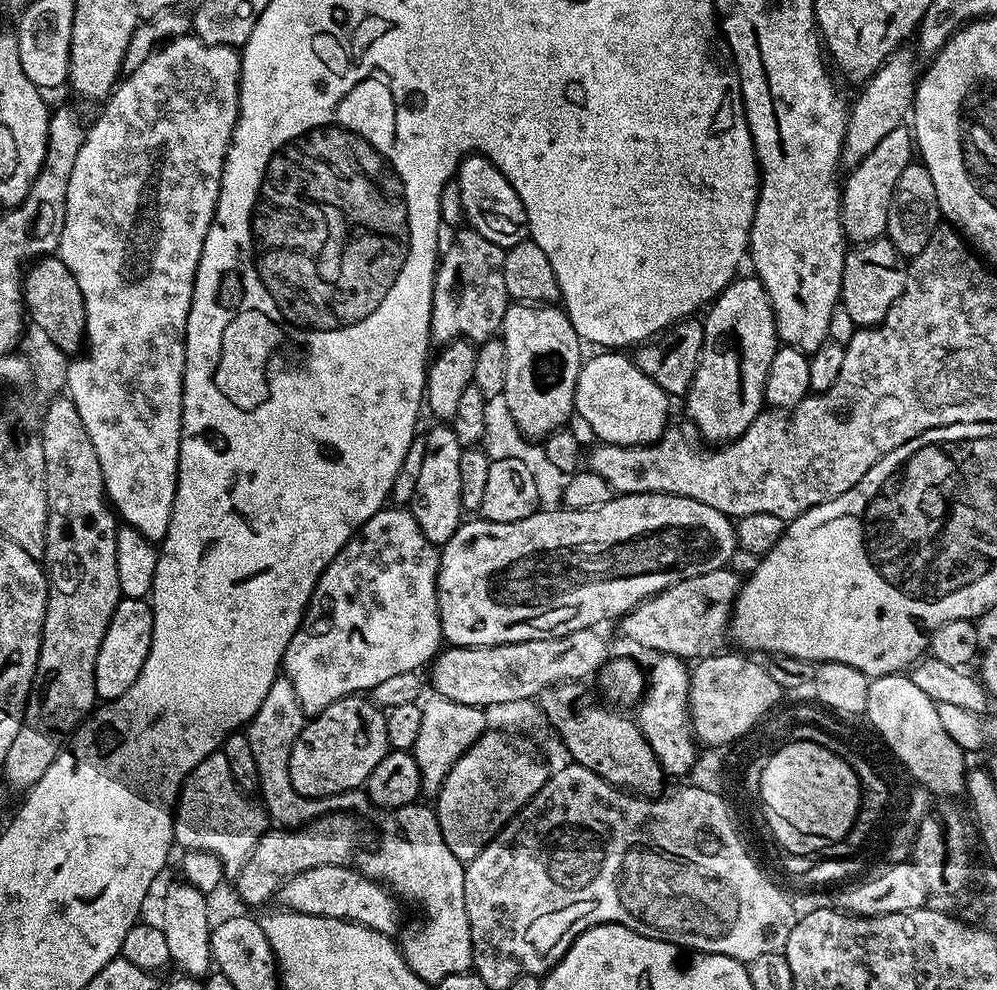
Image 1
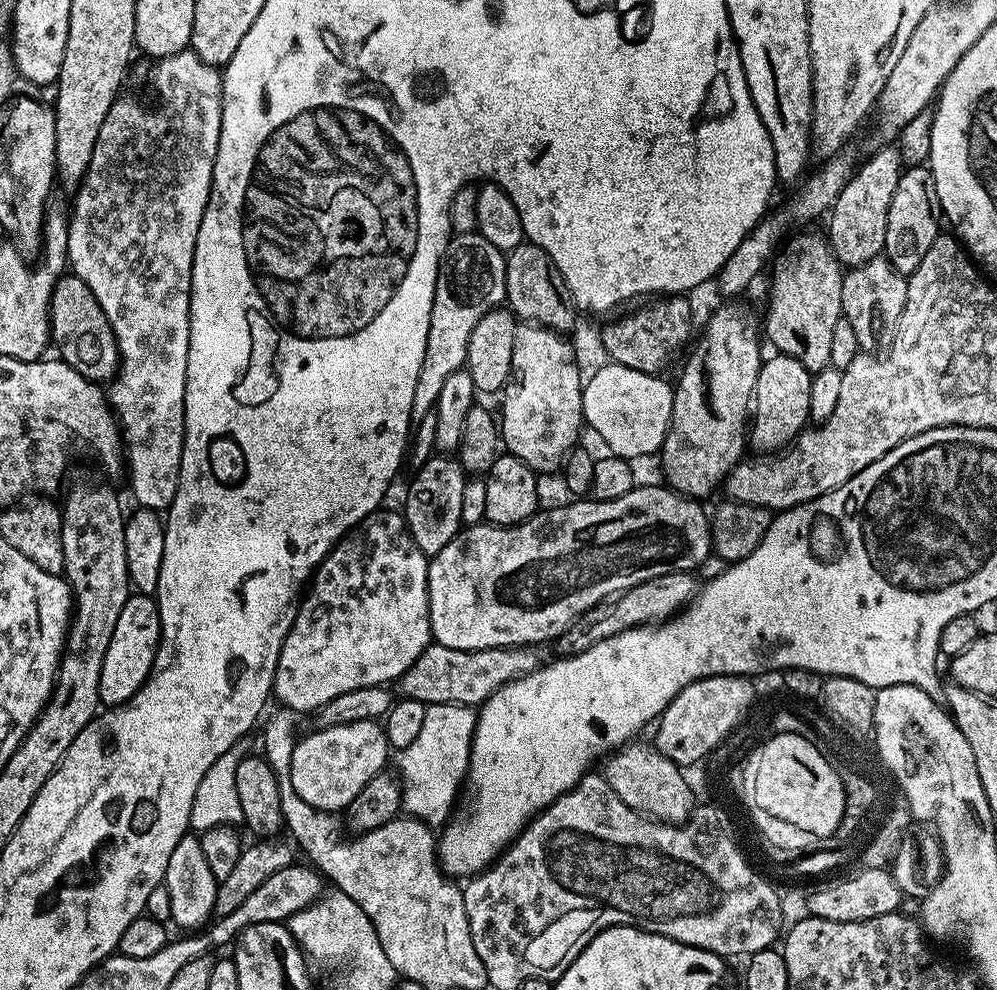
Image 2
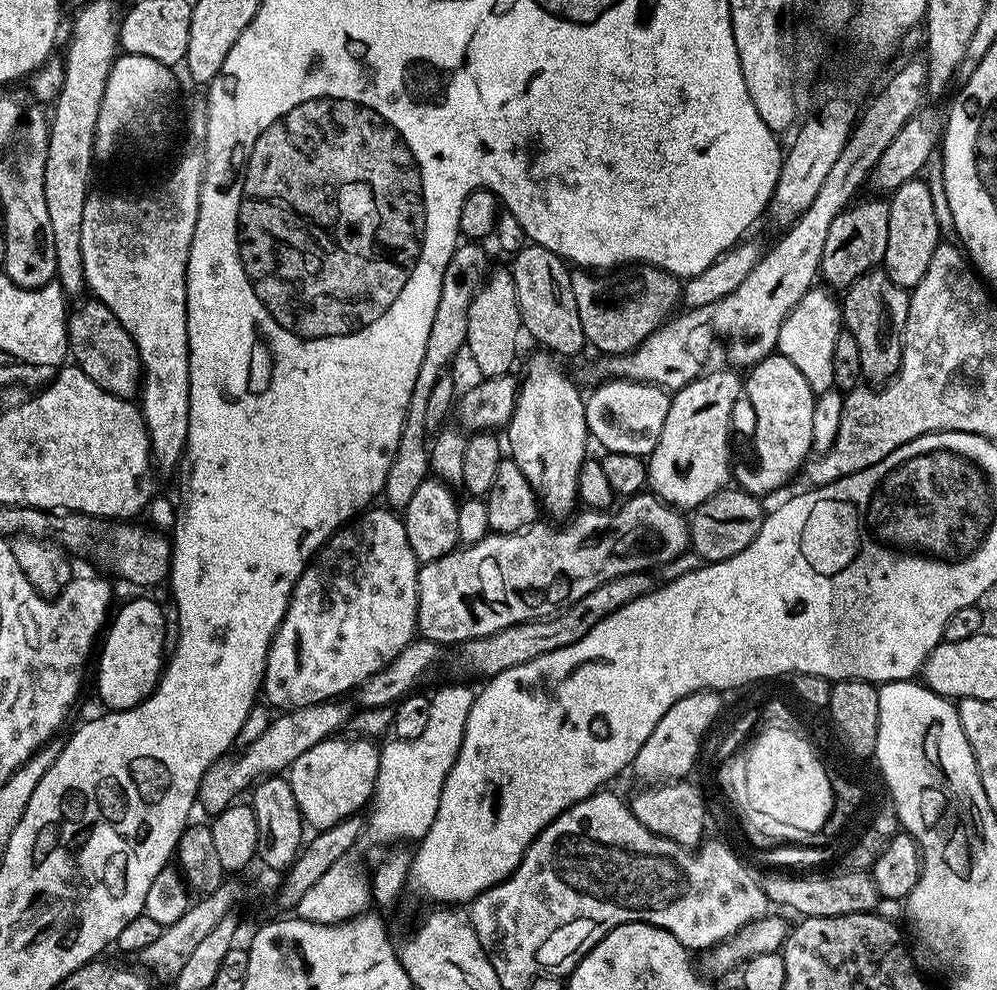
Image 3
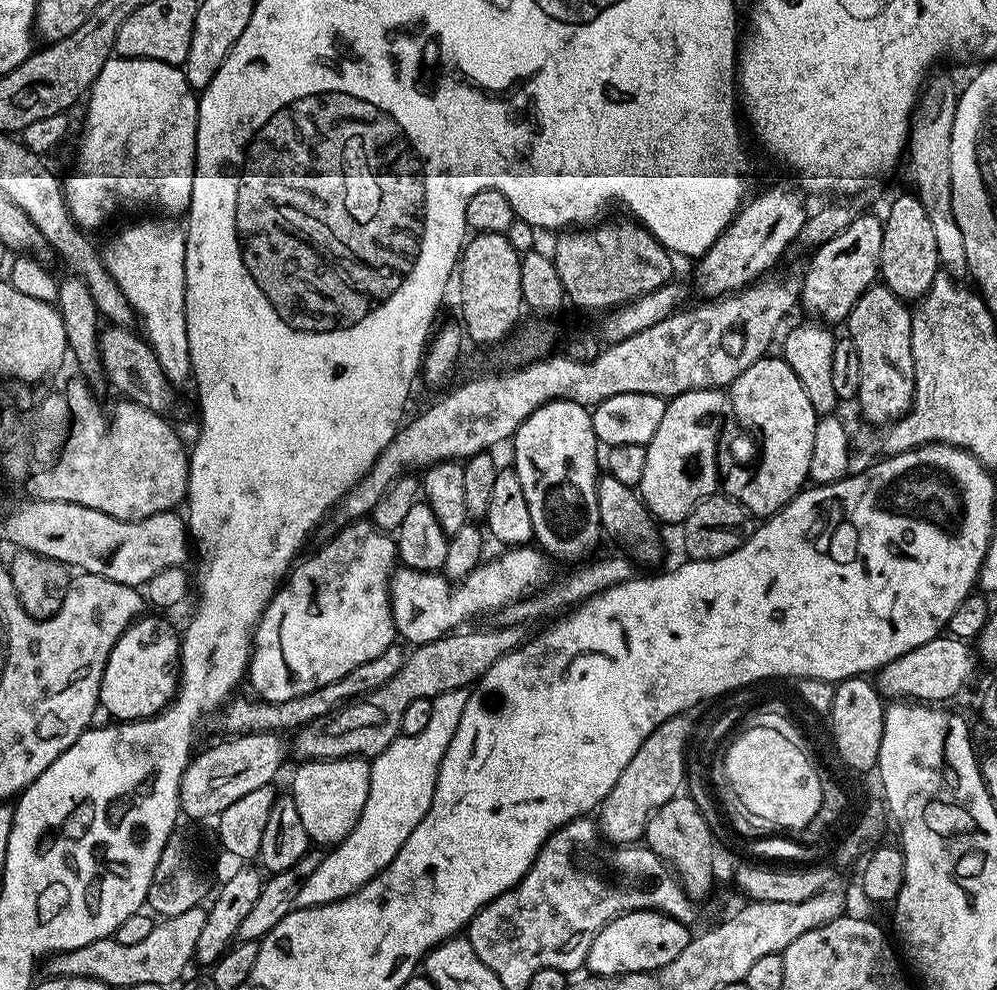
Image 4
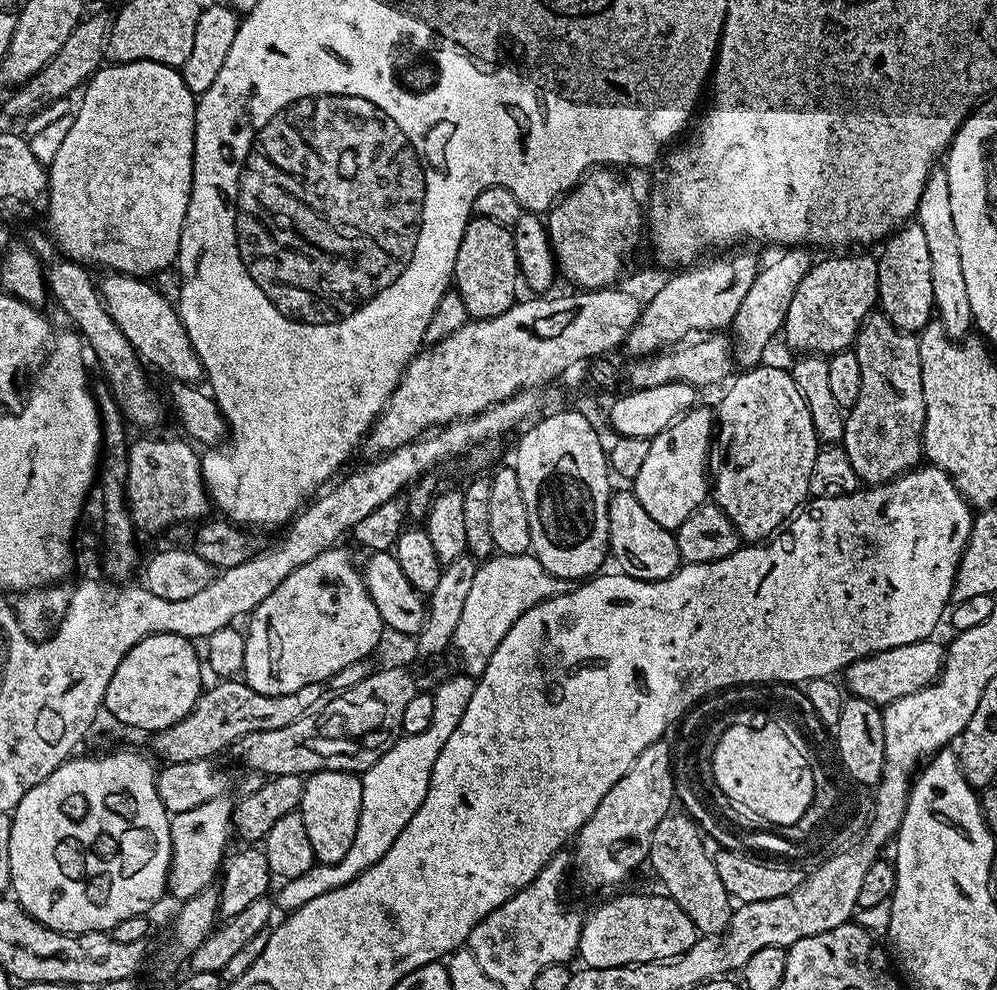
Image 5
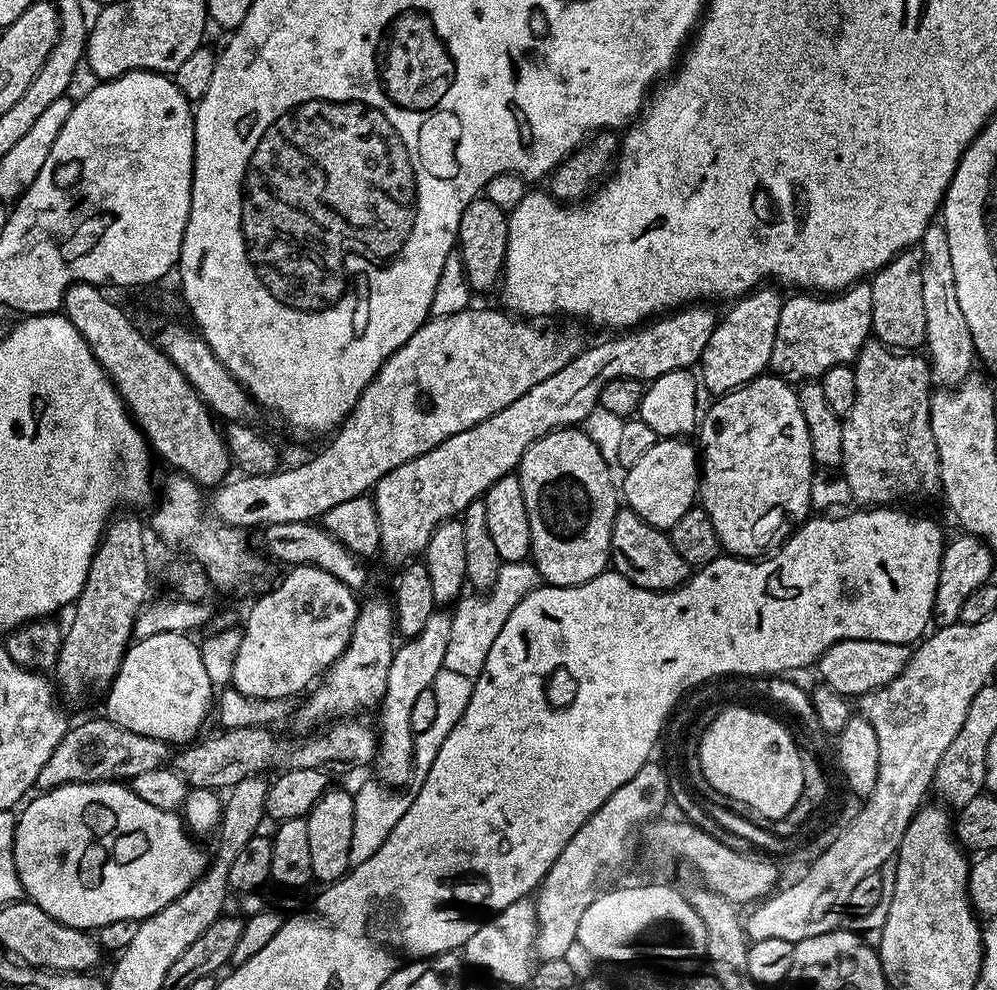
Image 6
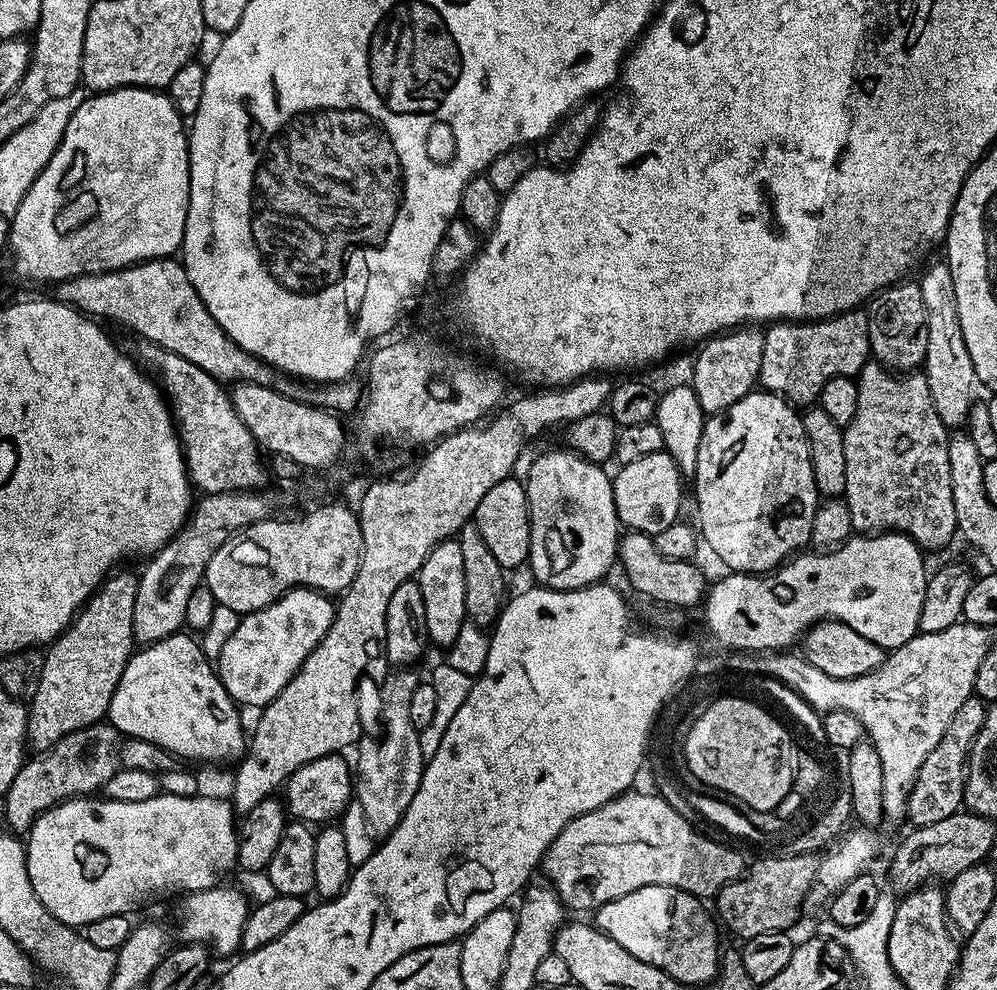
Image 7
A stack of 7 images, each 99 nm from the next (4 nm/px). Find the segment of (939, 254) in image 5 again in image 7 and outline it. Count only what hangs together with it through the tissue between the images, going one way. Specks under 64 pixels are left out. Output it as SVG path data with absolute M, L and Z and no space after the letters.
M940 262L930 265L924 277L919 277L918 283L922 290L922 302L926 302L930 333L922 371L930 386L930 398L934 398L934 410L938 410L938 418L942 418L945 428L956 430L959 424L961 427L968 421L968 412L974 403L972 387L977 387L978 381L974 362L970 362L970 350L966 350L966 338L962 338L960 322L956 318L954 278L947 263Z

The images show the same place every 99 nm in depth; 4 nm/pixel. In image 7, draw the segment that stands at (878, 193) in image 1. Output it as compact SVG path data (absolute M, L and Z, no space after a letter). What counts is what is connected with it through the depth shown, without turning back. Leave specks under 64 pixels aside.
M841 312L827 320L776 322L764 332L759 387L781 396L793 406L812 406L819 401L822 386L835 376L857 377L870 360L868 313Z

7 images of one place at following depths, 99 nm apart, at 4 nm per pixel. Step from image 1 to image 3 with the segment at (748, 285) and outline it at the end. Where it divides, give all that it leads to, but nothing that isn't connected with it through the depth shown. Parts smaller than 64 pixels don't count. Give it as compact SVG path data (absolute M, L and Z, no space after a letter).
M705 371L703 376L678 389L670 399L666 426L662 426L658 446L654 446L646 463L647 487L652 495L674 508L697 508L729 483L734 463L728 435L732 432L732 411L736 408L736 399L742 396L741 377L732 372Z

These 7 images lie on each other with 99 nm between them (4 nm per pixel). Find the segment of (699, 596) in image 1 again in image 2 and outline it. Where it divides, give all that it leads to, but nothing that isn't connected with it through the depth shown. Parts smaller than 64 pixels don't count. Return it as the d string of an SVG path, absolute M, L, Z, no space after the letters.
M692 572L658 574L658 578L650 578L650 582L638 582L638 586L603 600L601 604L596 604L590 610L583 612L558 637L561 653L575 654L585 652L590 650L590 646L594 646L606 638L614 638L618 634L622 634L622 630L641 628L643 624L653 625L667 622L692 604L696 599L697 591L698 580Z

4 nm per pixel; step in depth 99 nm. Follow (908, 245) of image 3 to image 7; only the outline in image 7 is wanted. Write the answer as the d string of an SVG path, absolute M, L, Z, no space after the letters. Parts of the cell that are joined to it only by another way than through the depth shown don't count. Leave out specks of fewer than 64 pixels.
M901 282L884 288L867 301L868 341L870 353L875 363L903 374L919 369L926 358L926 342L930 339L928 331L928 311L926 302L922 302L922 290L919 283Z

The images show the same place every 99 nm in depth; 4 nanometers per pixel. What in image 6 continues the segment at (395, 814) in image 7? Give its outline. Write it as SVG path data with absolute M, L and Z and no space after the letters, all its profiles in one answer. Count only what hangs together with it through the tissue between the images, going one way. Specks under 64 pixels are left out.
M447 611L432 612L430 619L426 621L426 626L422 626L422 634L405 639L404 644L401 643L392 656L390 671L386 674L386 694L378 705L380 728L378 724L376 759L374 761L374 769L376 768L377 772L375 775L385 785L404 784L411 776L414 776L412 751L416 737L410 726L410 710L414 706L414 701L422 695L422 690L432 686L434 678L443 668L451 620L452 617Z

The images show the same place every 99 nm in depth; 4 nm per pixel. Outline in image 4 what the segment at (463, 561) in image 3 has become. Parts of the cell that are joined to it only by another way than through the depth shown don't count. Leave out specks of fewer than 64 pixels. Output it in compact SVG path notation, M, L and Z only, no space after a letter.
M512 546L501 552L504 552L501 556L480 563L466 579L459 582L449 580L440 572L397 567L390 581L392 617L397 637L408 646L429 644L457 631L467 625L464 624L467 620L483 612L499 614L511 604L548 588L554 576L553 561L539 547Z

